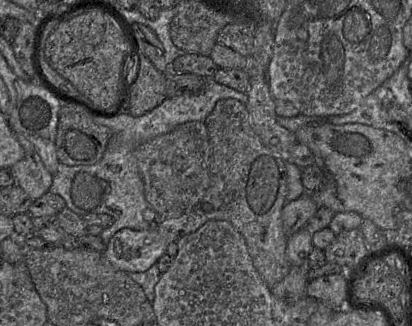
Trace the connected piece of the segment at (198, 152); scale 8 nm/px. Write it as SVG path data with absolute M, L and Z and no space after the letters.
M189 121L176 126L172 131L156 136L135 149L139 173L144 183L144 194L149 204L163 219L177 218L192 211L210 185L211 146L204 122Z

